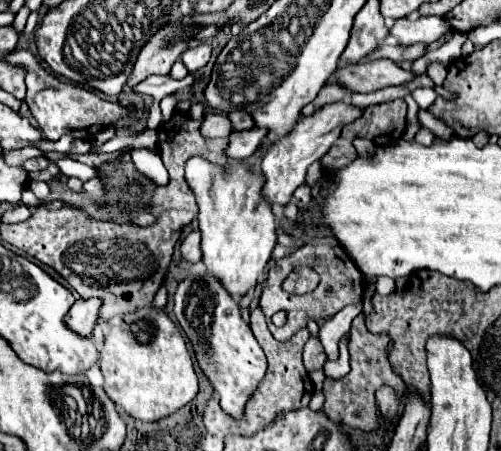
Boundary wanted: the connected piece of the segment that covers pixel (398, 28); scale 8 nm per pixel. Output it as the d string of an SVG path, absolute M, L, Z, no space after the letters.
M422 16L422 18L400 18L390 30L392 36L398 38L402 46L412 46L416 42L438 42L444 34L452 32L450 26L438 16Z

